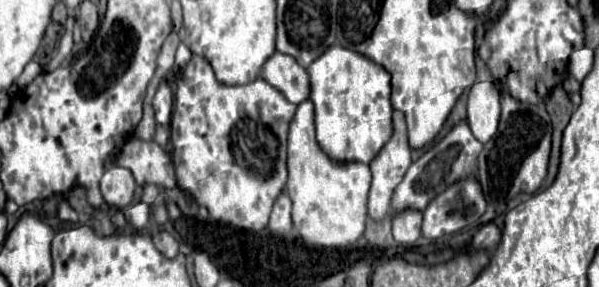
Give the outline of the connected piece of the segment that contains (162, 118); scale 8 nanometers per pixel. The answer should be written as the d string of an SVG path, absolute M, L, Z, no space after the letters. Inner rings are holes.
M162 82L158 86L152 106L154 106L156 122L162 124L162 126L168 126L170 124L170 114L172 114L172 88L166 82Z

